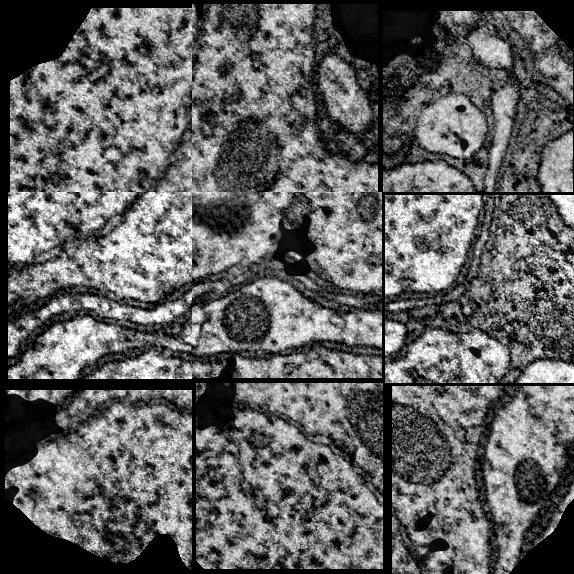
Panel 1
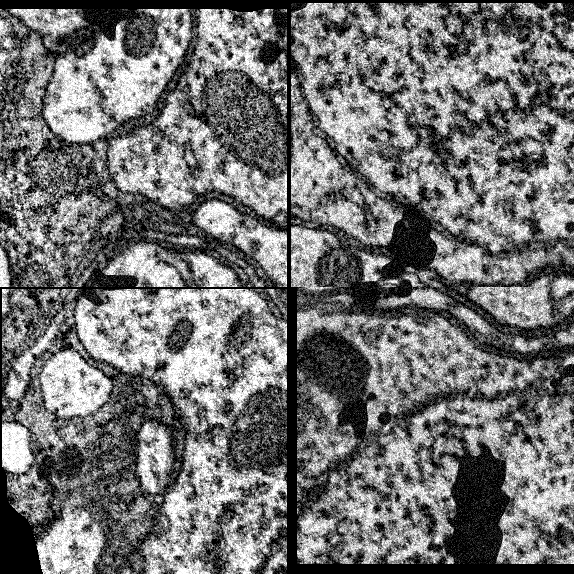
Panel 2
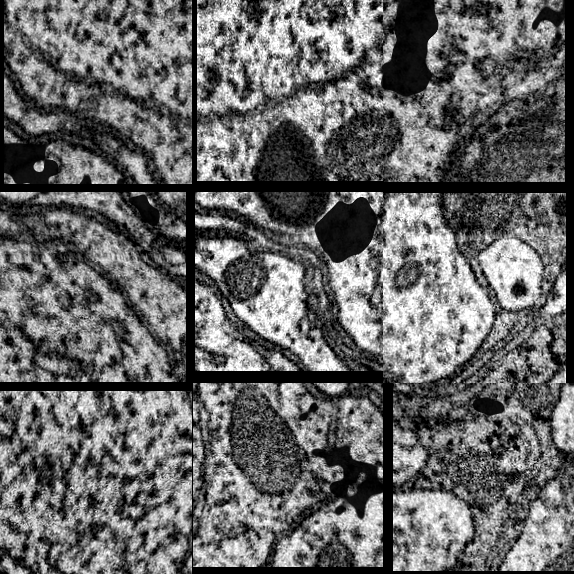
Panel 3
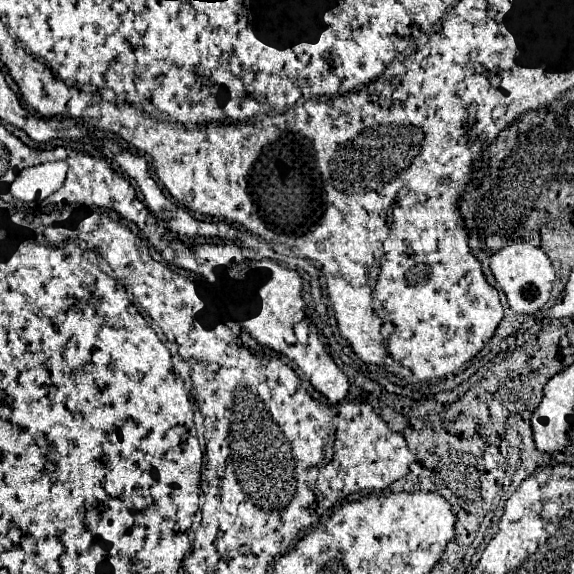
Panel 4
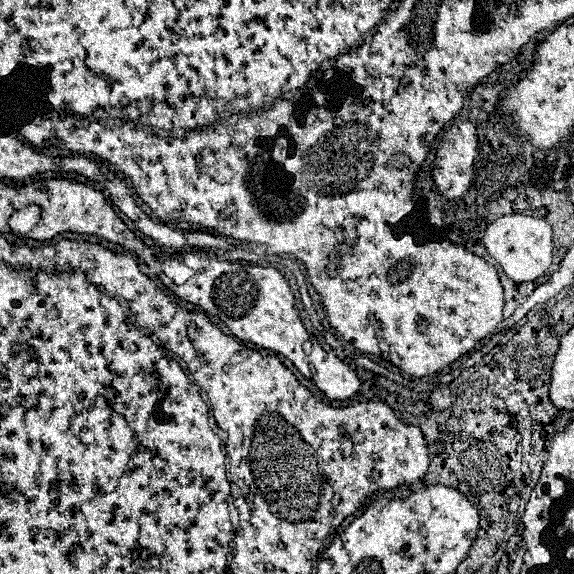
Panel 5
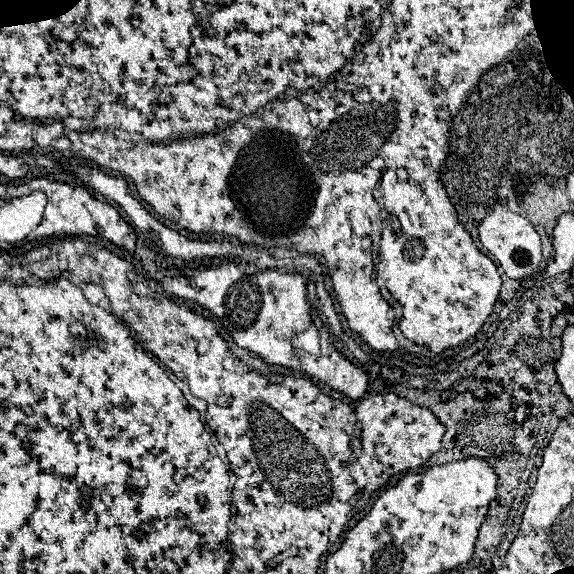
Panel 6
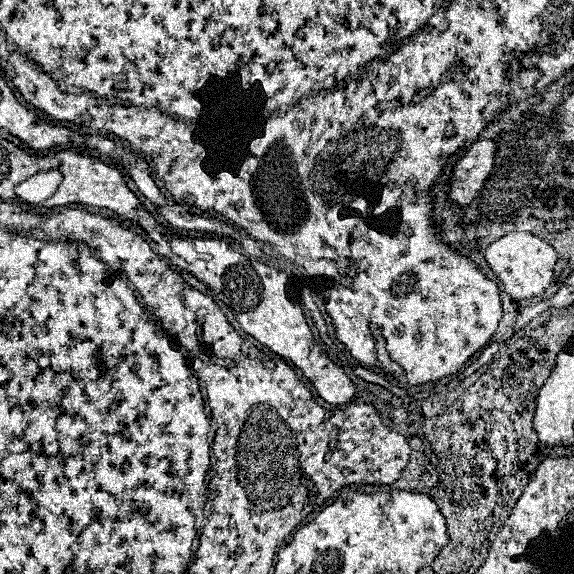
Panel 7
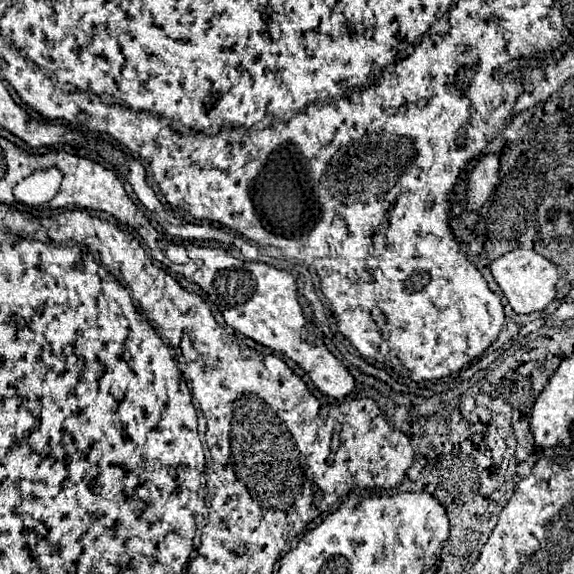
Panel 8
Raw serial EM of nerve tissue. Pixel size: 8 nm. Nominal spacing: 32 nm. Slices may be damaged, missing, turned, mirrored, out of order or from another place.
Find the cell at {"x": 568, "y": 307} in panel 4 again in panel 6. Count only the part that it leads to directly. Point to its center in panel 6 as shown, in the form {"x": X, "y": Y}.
{"x": 567, "y": 239}

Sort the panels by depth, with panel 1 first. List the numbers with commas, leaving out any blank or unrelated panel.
1, 5, 2, 7, 8, 3, 4, 6

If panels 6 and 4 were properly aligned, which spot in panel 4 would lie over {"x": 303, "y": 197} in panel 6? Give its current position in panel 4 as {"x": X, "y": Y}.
{"x": 315, "y": 207}

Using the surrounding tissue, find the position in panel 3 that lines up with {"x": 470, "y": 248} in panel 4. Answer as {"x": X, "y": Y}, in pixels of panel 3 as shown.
{"x": 460, "y": 244}

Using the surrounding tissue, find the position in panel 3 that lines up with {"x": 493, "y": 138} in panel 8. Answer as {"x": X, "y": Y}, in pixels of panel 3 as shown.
{"x": 480, "y": 121}

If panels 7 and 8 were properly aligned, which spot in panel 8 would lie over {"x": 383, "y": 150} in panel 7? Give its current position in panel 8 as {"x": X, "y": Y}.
{"x": 395, "y": 156}

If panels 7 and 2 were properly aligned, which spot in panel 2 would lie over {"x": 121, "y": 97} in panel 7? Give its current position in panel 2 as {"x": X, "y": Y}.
{"x": 525, "y": 397}

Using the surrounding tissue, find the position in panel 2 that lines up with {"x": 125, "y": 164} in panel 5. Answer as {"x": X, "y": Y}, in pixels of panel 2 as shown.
{"x": 483, "y": 357}

